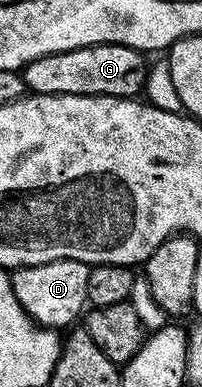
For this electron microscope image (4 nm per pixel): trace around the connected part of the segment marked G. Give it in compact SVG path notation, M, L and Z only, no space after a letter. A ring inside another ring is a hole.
M104 43L94 47L80 47L31 61L23 69L25 86L34 95L110 95L120 99L140 96L150 68L142 52Z

